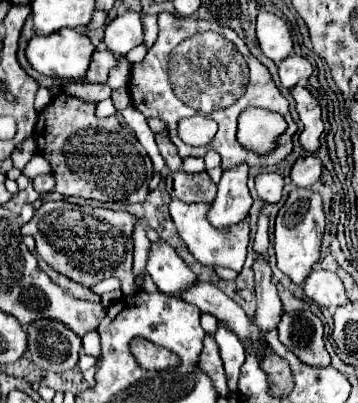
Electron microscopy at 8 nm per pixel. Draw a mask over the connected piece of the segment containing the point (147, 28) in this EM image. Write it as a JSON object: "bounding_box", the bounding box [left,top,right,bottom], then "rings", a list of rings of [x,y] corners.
{"bounding_box":[142,16,158,46],"rings":[[[144,16],[144,18],[142,18],[142,24],[144,24],[144,42],[152,46],[152,42],[154,42],[156,36],[158,36],[156,16]]]}

